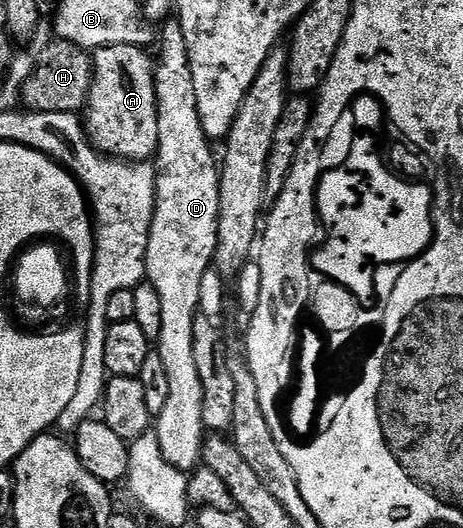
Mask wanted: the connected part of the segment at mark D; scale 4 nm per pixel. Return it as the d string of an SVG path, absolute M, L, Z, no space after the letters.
M170 20L160 27L159 46L161 42L161 51L155 54L155 76L157 92L157 115L159 116L159 140L157 141L157 153L155 155L155 165L157 168L157 203L153 213L153 223L149 233L149 243L147 244L147 260L145 261L145 277L148 282L159 292L160 300L163 304L163 332L160 338L156 339L155 352L163 356L163 365L167 367L167 376L170 383L170 396L163 412L156 415L155 433L159 440L159 446L163 448L163 456L175 468L189 472L202 461L201 449L207 437L205 421L203 420L203 383L199 380L198 366L195 365L195 322L201 307L200 288L202 287L203 274L213 266L213 257L217 251L217 229L219 228L219 202L221 200L221 171L219 169L218 159L213 159L213 150L211 139L207 137L203 130L199 108L195 104L195 80L191 76L191 64L189 63L189 53L187 52L187 40L183 36L183 28L180 21Z

